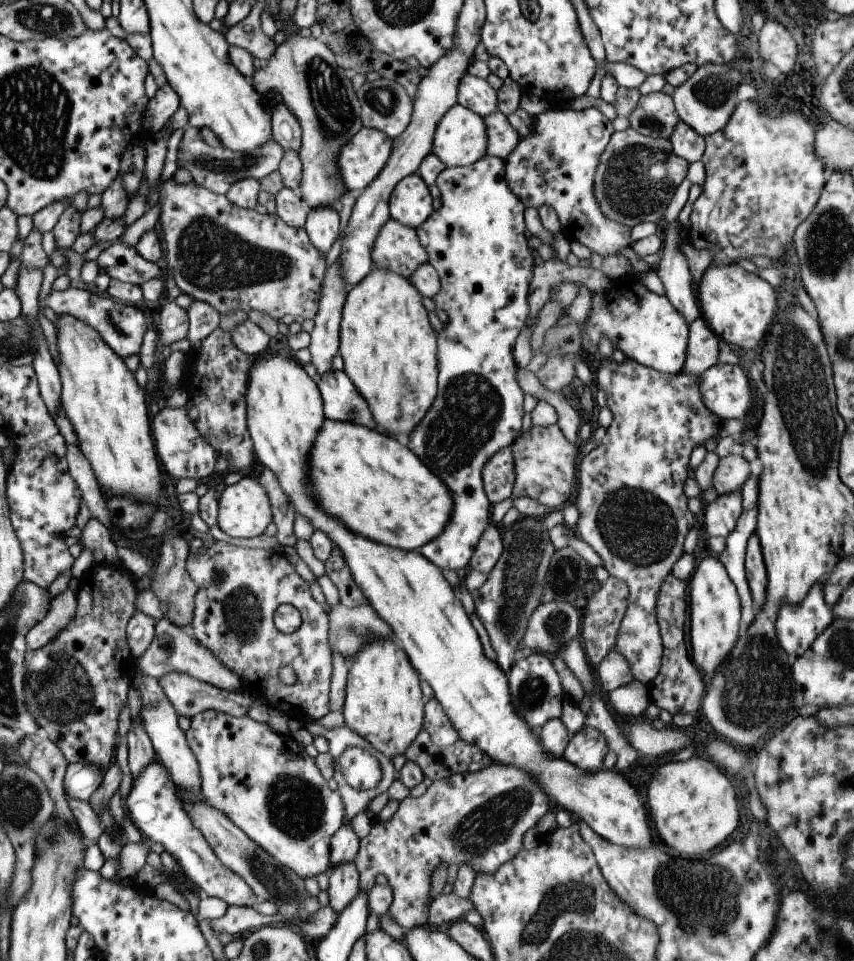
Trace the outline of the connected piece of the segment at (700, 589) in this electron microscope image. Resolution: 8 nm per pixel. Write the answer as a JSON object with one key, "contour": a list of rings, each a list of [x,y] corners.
{"contour":[[[712,553],[706,556],[695,566],[693,574],[687,581],[688,611],[686,637],[689,654],[693,665],[696,664],[702,674],[711,674],[715,668],[727,658],[731,648],[735,646],[738,636],[738,623],[740,622],[740,603],[733,582],[727,577],[723,564],[719,562],[717,556]]]}

